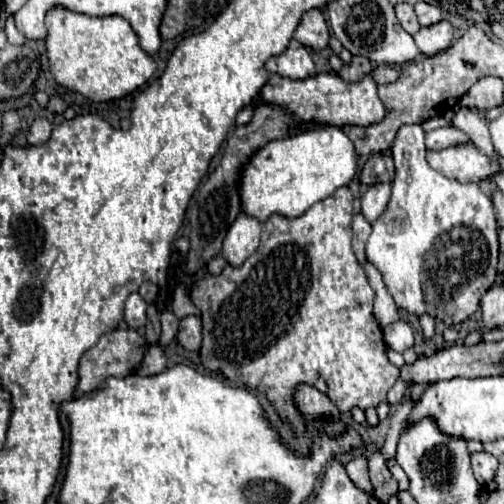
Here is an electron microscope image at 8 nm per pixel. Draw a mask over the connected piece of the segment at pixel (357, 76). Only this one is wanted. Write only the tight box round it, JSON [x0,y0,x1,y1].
[339,56,371,82]

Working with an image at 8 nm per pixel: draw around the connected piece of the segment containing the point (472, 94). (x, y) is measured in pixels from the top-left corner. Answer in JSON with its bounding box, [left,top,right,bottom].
[459,78,503,112]

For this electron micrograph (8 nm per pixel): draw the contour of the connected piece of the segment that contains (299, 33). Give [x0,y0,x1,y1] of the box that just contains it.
[295,10,329,50]

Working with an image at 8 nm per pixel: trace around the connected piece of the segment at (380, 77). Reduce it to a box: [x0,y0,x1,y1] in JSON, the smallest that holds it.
[371,66,399,84]

